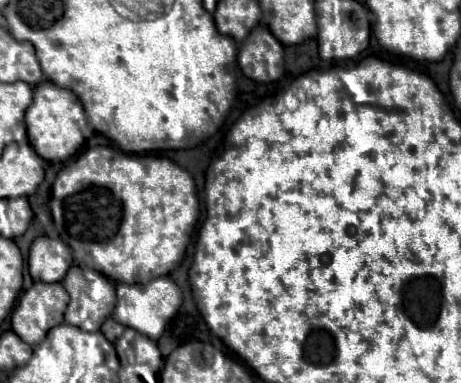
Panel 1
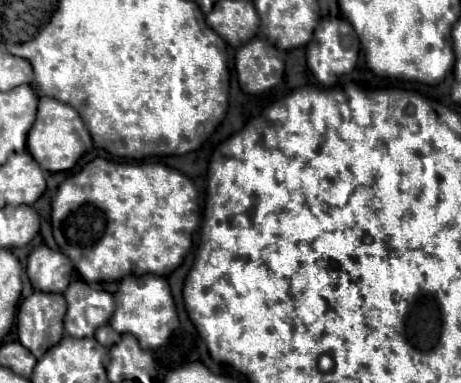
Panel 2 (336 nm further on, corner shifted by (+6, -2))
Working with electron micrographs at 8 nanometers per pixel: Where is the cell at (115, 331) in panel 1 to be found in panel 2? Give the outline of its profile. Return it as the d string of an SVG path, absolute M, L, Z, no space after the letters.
M106 324L106 326L100 326L100 328L96 330L96 340L98 340L102 346L112 346L112 344L116 344L116 342L120 340L120 334L114 332L114 330Z

